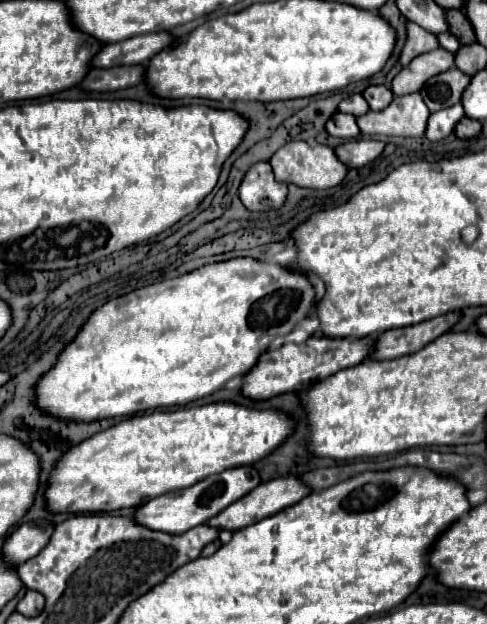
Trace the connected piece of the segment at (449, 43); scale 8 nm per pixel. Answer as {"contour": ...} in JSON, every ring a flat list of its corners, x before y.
{"contour":[[449,32,449,34,439,34,437,38,439,38,441,48,445,48,445,50,449,50,449,52,453,52,453,54,457,54,457,50,461,48,461,44,457,42,457,38,453,38,451,32]]}

